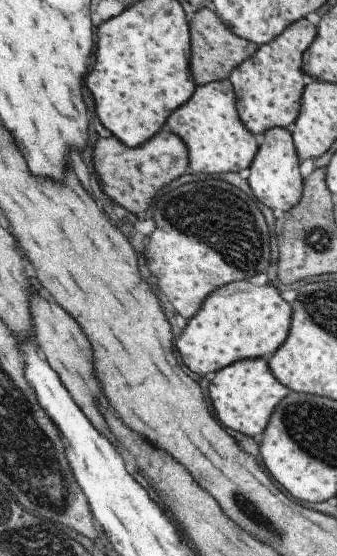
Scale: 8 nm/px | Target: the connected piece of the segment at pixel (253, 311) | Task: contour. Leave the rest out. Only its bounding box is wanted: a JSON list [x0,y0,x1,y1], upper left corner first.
[175,280,292,376]

